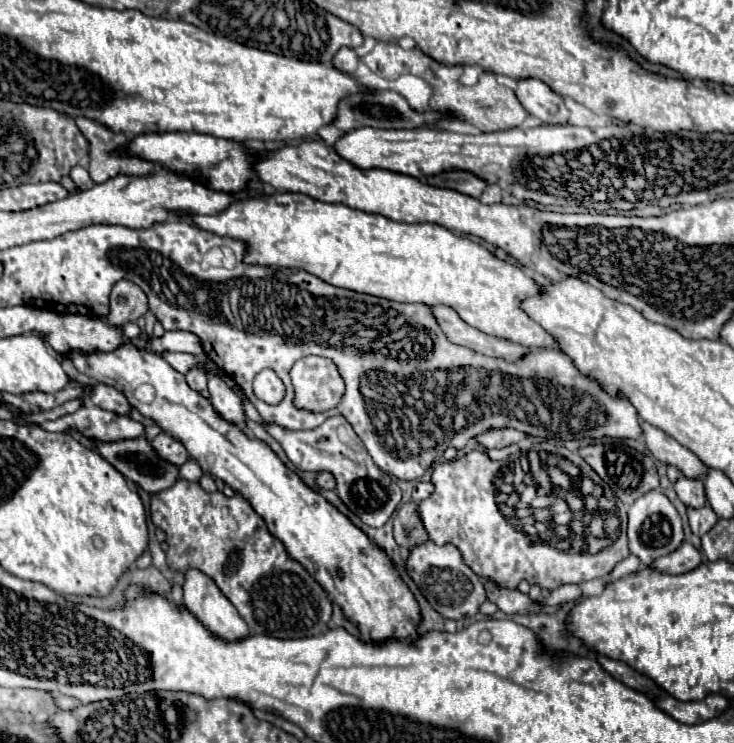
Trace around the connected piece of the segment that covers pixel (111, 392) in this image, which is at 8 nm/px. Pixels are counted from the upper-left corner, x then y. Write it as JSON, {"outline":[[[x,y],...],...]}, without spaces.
{"outline":[[[96,383],[90,387],[90,399],[94,401],[94,405],[98,405],[100,409],[112,411],[116,415],[128,415],[130,413],[130,403],[128,399],[114,387],[104,385],[104,383]]]}

